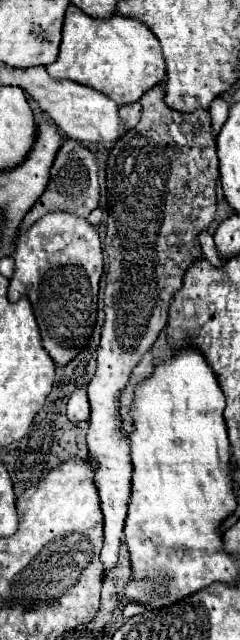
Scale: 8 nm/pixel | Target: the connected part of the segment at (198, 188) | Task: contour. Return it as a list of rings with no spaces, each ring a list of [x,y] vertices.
[[[156,86],[148,90],[142,98],[142,118],[136,128],[128,130],[118,138],[108,152],[106,162],[106,194],[108,194],[108,232],[106,232],[106,254],[108,254],[108,274],[104,292],[104,312],[106,324],[102,328],[102,342],[98,346],[98,368],[88,390],[90,400],[90,430],[88,430],[88,452],[98,460],[96,486],[102,500],[104,512],[104,546],[102,564],[116,566],[118,548],[122,542],[122,530],[126,522],[126,510],[130,502],[132,484],[132,464],[130,464],[130,444],[120,432],[118,414],[118,394],[128,384],[132,368],[140,358],[152,348],[154,340],[168,322],[168,306],[172,294],[180,290],[180,282],[192,262],[202,256],[198,234],[206,232],[216,216],[216,180],[218,180],[218,156],[216,142],[210,128],[210,112],[196,110],[192,114],[182,114],[164,104],[164,88]]]

